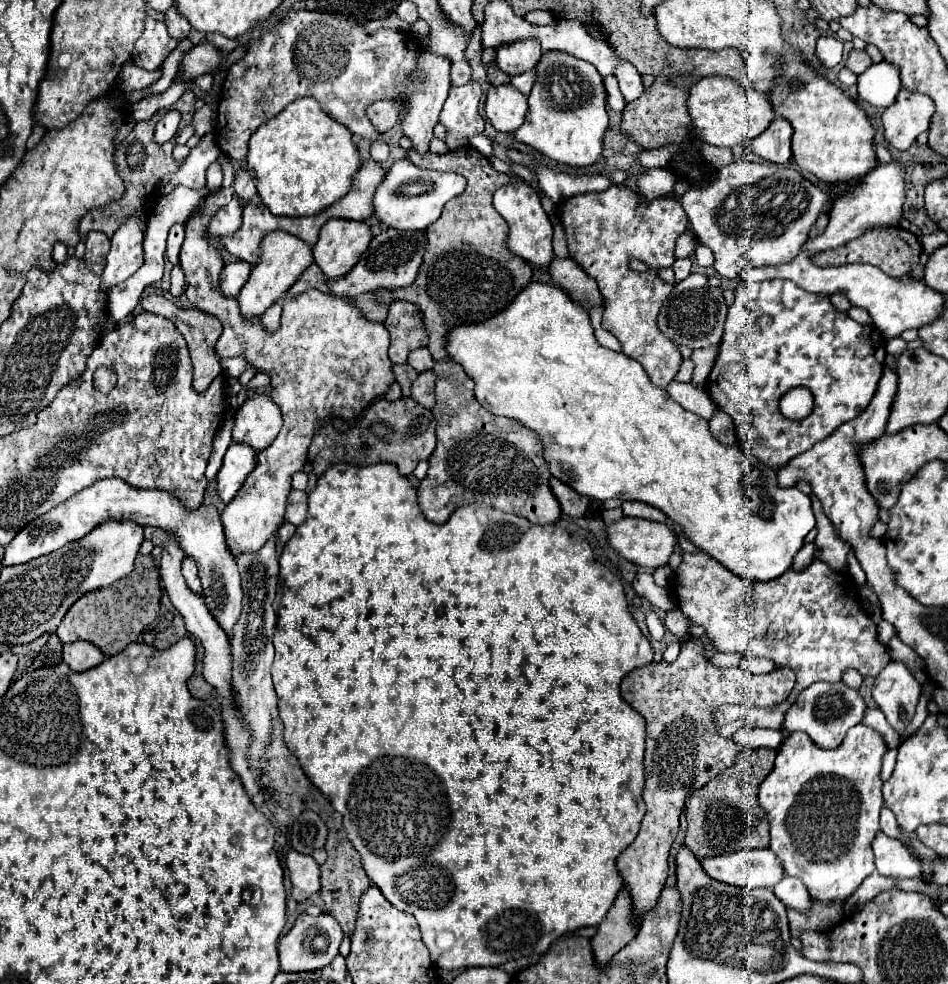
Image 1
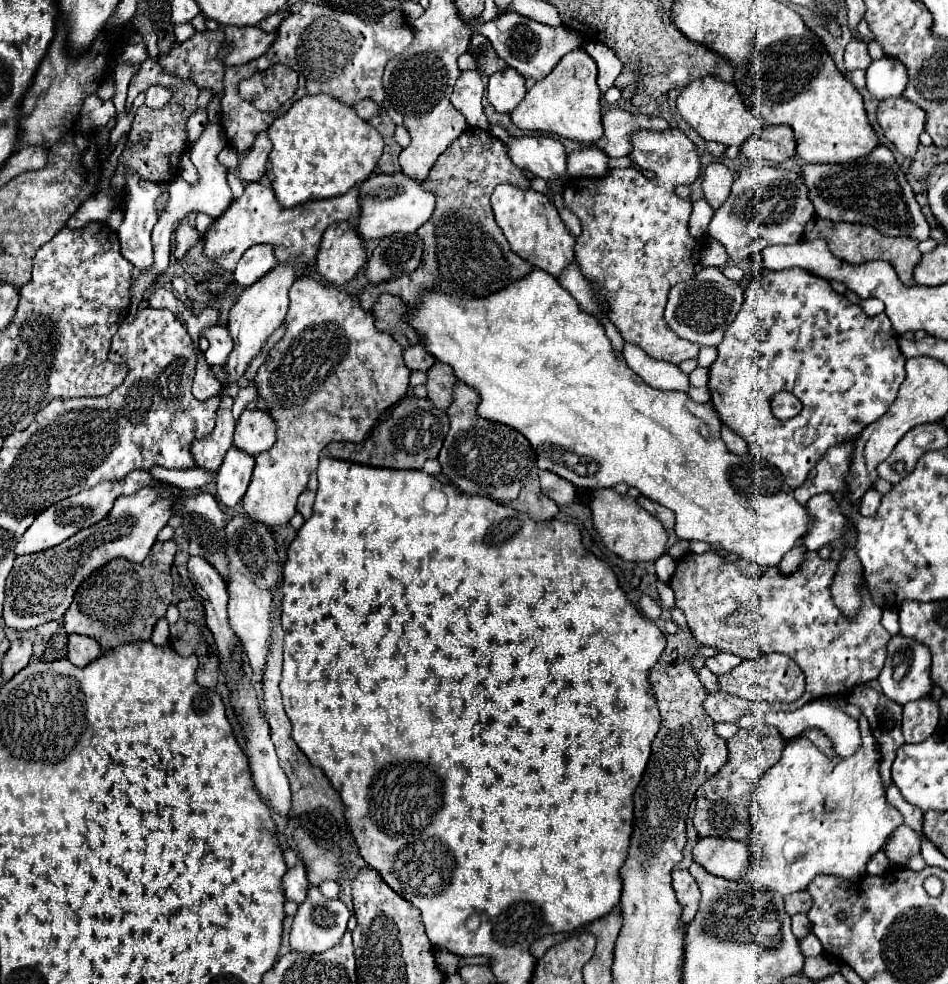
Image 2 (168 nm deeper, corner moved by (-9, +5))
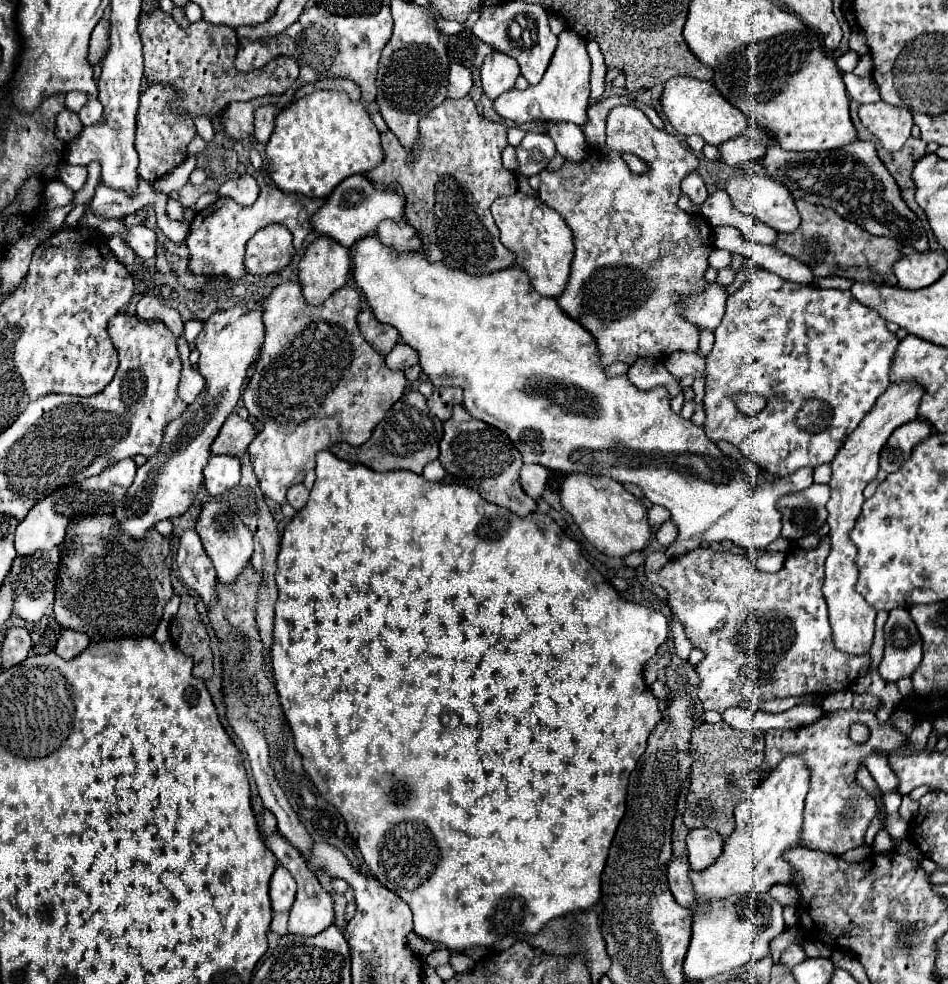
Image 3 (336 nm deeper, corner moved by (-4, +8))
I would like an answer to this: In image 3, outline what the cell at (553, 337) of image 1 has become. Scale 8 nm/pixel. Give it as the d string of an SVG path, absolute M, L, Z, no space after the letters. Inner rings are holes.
M367 236L359 242L355 242L355 248L353 248L353 276L357 280L357 286L361 288L361 292L365 294L367 298L367 304L373 308L375 316L379 318L379 322L385 322L385 324L391 324L399 330L401 334L401 340L405 344L409 344L411 348L419 350L419 358L421 358L421 368L423 372L427 374L429 382L433 386L459 386L463 388L463 394L465 394L465 410L477 418L477 420L483 420L499 430L503 430L511 442L517 446L517 450L523 454L523 462L525 464L539 464L539 466L545 466L547 470L557 470L557 472L563 472L563 474L573 474L573 472L583 472L583 474L597 474L597 476L609 476L617 482L629 482L629 484L635 484L643 490L645 498L651 502L651 504L659 504L663 508L667 508L671 512L671 520L675 522L675 526L679 528L679 536L675 540L673 546L669 546L665 550L665 556L669 560L673 558L679 558L695 548L699 548L699 540L705 540L705 542L721 542L721 540L731 540L735 546L741 546L741 548L753 548L753 550L763 550L767 548L771 542L775 542L779 536L781 536L781 512L777 508L777 500L787 496L787 494L793 494L797 490L803 490L807 488L811 482L813 482L813 470L801 470L801 474L793 474L793 478L779 478L775 482L761 482L757 488L751 488L751 482L757 480L755 476L749 476L745 472L745 468L725 456L717 444L705 434L705 428L703 426L695 426L691 420L685 420L681 414L675 414L669 406L669 396L667 396L667 390L665 388L651 388L651 390L639 390L637 386L631 384L631 380L621 374L621 376L615 376L615 378L609 378L605 374L605 366L601 364L601 352L597 348L597 340L593 338L593 334L583 328L577 320L569 318L557 304L555 298L551 296L541 296L539 292L535 292L535 288L529 284L529 276L525 276L527 272L521 270L521 268L505 268L505 270L499 270L497 274L489 274L489 276L481 276L481 278L473 278L469 274L461 274L459 270L449 270L447 266L441 264L431 264L425 260L425 256L421 252L413 252L413 254L403 254L403 256L395 256L395 252L391 252L389 248L381 246L379 244L379 238L377 236ZM599 454L599 460L597 464L593 464L589 468L589 456Z

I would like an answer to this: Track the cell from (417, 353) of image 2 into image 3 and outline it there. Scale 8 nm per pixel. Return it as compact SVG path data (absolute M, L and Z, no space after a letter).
M399 342L389 354L387 354L387 366L391 370L407 370L415 364L419 364L419 354L417 350L413 350L411 346L405 346L403 342Z

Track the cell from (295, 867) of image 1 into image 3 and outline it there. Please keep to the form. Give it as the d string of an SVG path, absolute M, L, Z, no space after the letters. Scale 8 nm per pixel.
M279 866L275 870L275 874L271 876L271 886L269 886L273 910L289 912L289 908L293 906L293 900L295 900L295 892L297 892L297 884L295 884L293 876L289 874L289 870Z

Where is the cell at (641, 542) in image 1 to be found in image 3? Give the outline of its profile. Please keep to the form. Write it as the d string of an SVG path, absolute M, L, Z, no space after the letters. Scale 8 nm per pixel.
M569 474L561 486L561 504L563 508L575 518L577 526L581 528L583 536L605 556L613 556L613 558L625 558L633 552L643 552L649 548L651 544L651 526L649 526L649 518L647 518L647 508L641 504L639 498L635 498L631 492L627 492L623 488L623 484L619 484L613 478L607 476L593 476L593 474Z

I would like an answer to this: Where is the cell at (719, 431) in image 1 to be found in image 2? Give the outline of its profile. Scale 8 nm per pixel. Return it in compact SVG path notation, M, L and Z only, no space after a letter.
M722 429L722 441L726 443L726 447L732 451L732 453L748 453L746 449L746 443L742 437L736 437L736 433L730 433L730 429Z

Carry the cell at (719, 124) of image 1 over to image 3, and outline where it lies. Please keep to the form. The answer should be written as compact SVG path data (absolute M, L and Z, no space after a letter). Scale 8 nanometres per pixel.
M673 76L665 82L665 90L661 94L661 106L667 116L667 120L673 124L673 128L683 134L699 134L705 138L707 144L719 146L721 142L727 142L735 136L739 136L747 128L747 118L741 110L731 106L711 82L703 82L689 76Z

